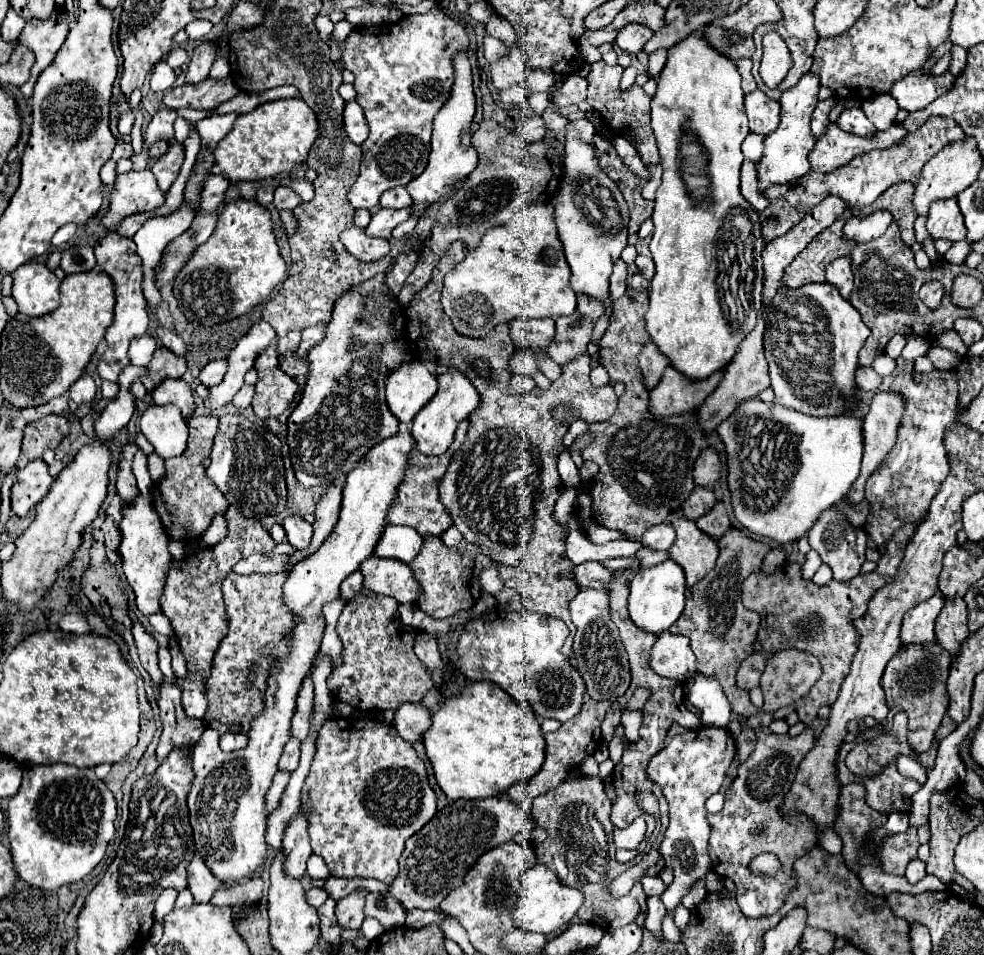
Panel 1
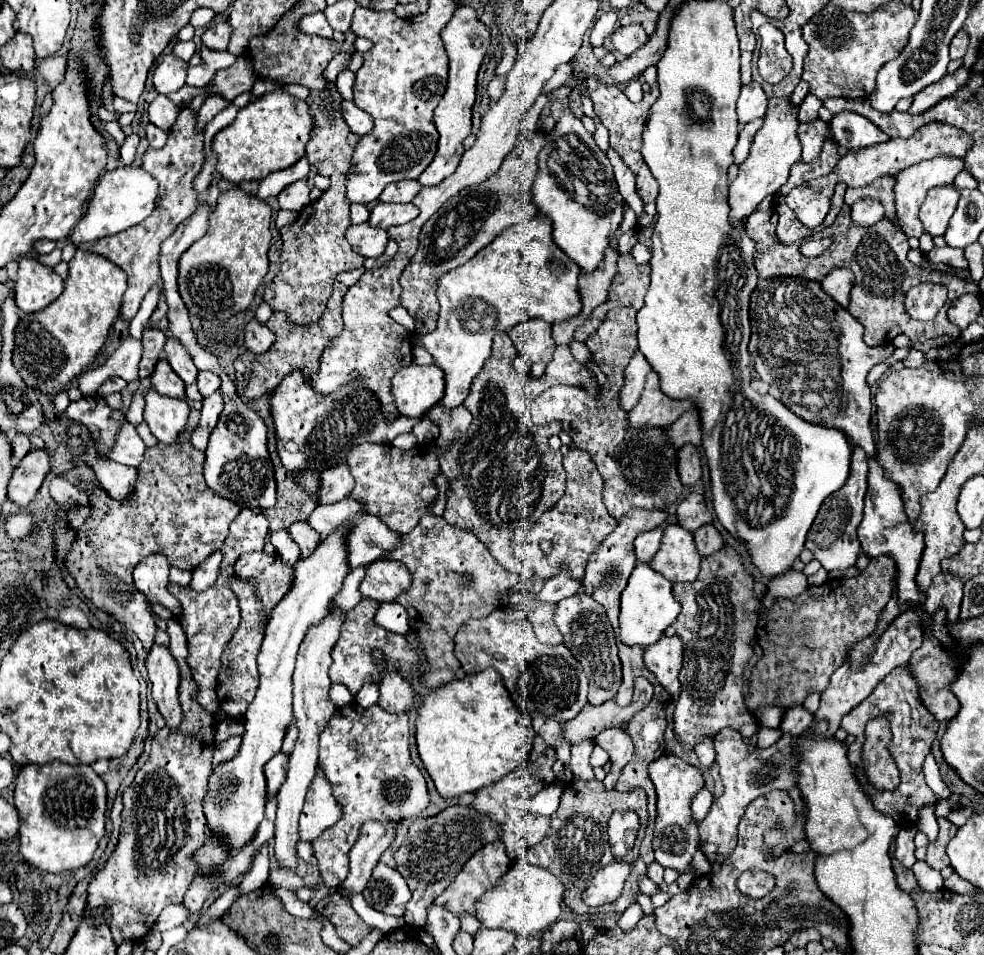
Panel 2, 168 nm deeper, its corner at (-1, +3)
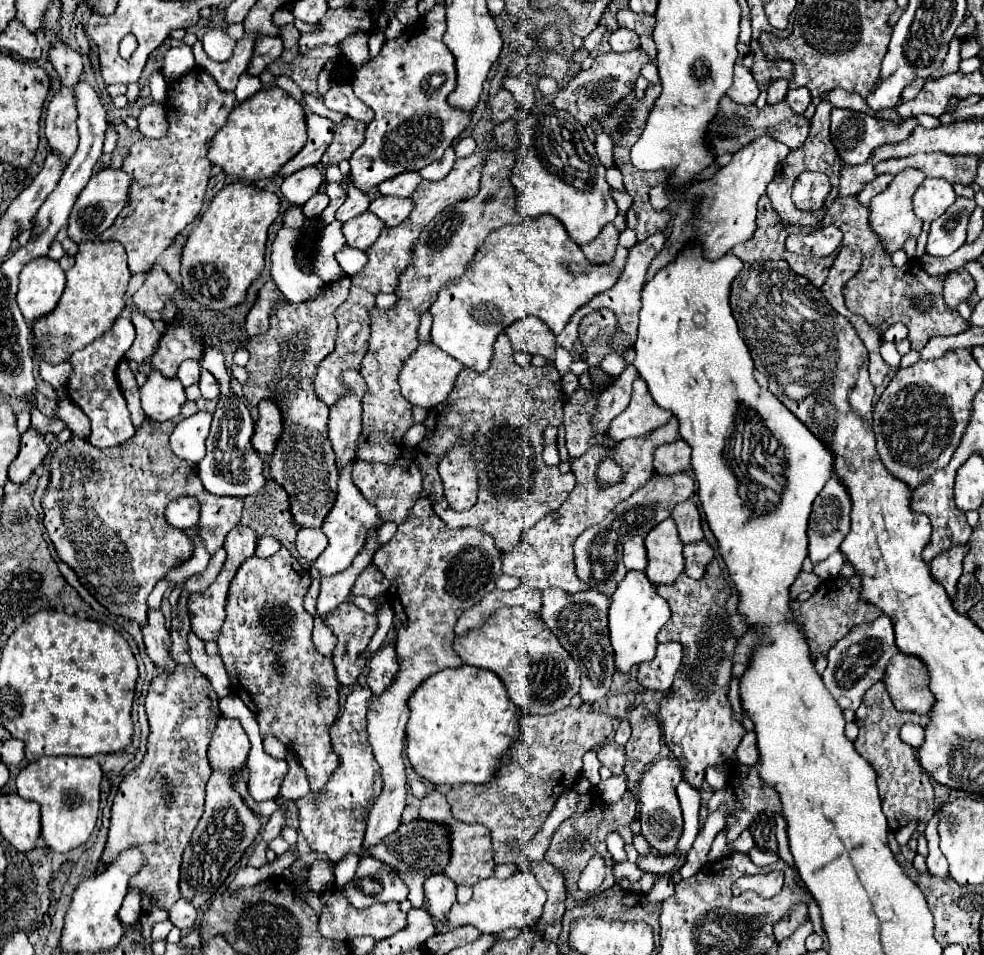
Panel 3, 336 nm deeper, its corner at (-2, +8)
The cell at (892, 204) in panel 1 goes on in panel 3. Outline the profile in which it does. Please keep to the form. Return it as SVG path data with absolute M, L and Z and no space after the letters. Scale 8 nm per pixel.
M872 160L864 162L864 166L842 166L840 170L840 184L838 184L838 196L854 196L858 194L868 182L876 178Z

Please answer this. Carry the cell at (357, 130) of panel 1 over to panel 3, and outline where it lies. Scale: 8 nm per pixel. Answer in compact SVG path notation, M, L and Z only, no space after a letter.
M334 82L332 88L324 94L324 104L330 110L336 110L344 116L350 116L354 120L362 120L366 124L372 122L374 112L370 106L366 106L352 90L350 82Z

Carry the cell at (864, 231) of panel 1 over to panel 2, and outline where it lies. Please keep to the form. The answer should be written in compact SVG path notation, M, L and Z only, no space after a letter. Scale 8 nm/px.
M861 199L851 205L851 221L859 227L871 227L885 217L885 209L875 199Z

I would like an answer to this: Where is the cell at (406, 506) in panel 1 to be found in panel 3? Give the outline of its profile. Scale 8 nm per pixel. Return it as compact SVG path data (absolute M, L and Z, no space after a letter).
M398 458L396 464L392 466L380 466L374 462L370 464L370 462L356 460L352 480L356 488L362 492L362 496L368 500L368 504L372 504L378 510L378 518L384 522L392 520L392 522L402 524L408 514L408 508L418 500L418 494L422 492L422 476L414 460Z

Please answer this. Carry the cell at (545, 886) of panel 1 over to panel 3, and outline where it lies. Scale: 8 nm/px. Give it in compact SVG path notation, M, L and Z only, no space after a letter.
M520 870L520 872L514 872L506 880L498 880L492 876L484 882L478 882L474 886L474 894L468 904L454 902L446 920L442 922L442 920L432 918L432 924L436 928L436 934L452 932L458 926L476 926L482 934L496 934L506 928L518 928L518 930L534 928L534 924L538 922L538 918L542 914L544 902L546 902L544 888L536 882L536 878L530 872Z

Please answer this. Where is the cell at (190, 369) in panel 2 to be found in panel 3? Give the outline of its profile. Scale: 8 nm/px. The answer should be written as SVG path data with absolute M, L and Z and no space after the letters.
M184 360L180 364L180 368L178 368L178 378L182 380L184 388L196 384L198 378L200 378L200 364L198 362L192 362L192 360Z

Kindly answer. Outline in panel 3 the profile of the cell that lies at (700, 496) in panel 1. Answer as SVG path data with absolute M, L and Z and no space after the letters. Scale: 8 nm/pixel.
M688 498L682 504L676 504L672 510L672 518L676 522L678 536L680 536L682 544L700 542L700 538L704 538L702 526L700 526L700 512L692 498Z

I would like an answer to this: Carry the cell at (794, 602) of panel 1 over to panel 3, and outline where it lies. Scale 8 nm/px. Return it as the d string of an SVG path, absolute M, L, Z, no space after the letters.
M852 576L852 578L832 578L820 584L820 588L812 594L810 600L806 602L792 602L792 610L796 614L798 624L802 624L804 632L806 632L806 640L810 644L812 654L822 652L828 654L828 650L848 634L848 630L856 624L862 622L872 622L876 620L880 614L880 610L876 610L876 606L868 606L866 602L862 602L860 598L860 578Z

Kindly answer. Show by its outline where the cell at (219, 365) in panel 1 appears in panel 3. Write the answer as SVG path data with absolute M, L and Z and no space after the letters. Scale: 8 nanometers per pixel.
M202 370L202 376L200 376L200 382L198 382L200 390L202 390L202 396L206 400L216 400L220 396L220 386L216 382L216 378L208 372L208 370Z

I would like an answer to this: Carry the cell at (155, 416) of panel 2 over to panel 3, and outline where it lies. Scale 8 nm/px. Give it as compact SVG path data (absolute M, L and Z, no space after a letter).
M158 370L148 374L146 384L140 388L140 398L146 416L156 422L176 418L180 414L180 406L186 402L182 382L176 376L166 378Z

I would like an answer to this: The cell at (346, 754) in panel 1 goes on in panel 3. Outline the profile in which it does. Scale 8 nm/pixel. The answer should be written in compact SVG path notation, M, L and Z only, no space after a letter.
M356 688L346 698L344 712L338 716L338 720L332 724L330 730L332 752L338 756L338 768L332 772L324 790L294 800L300 820L298 830L304 834L310 848L328 856L332 864L338 862L344 854L360 850L364 840L366 812L372 808L382 786L380 766L374 760L366 732L366 710L370 698L372 698L372 690L368 688Z

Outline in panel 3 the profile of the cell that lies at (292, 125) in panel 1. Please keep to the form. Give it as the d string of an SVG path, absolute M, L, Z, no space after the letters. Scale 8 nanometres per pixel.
M264 88L244 102L238 102L226 124L210 142L208 160L220 166L226 174L242 180L274 178L280 168L304 148L306 122L304 108L282 88Z

